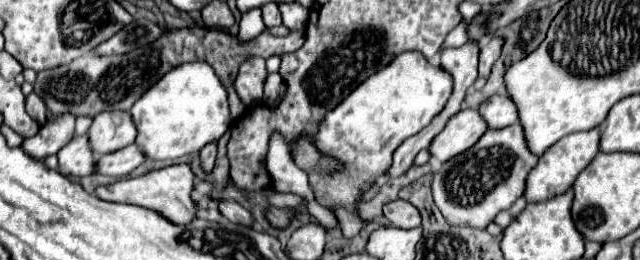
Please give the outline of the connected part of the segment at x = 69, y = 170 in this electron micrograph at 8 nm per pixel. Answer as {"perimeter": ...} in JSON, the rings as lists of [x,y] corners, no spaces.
{"perimeter":[[[89,136],[73,138],[59,154],[59,172],[69,178],[81,178],[95,172],[95,156],[89,146]]]}

